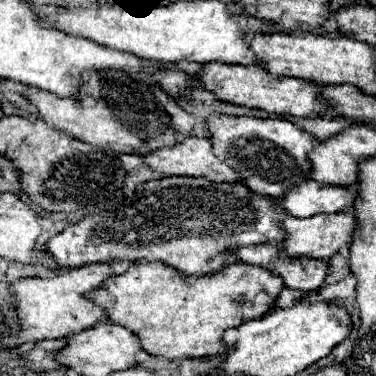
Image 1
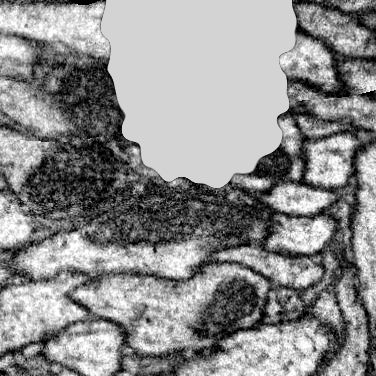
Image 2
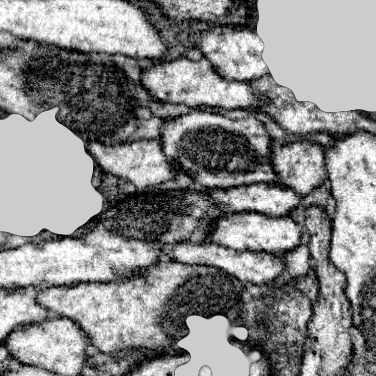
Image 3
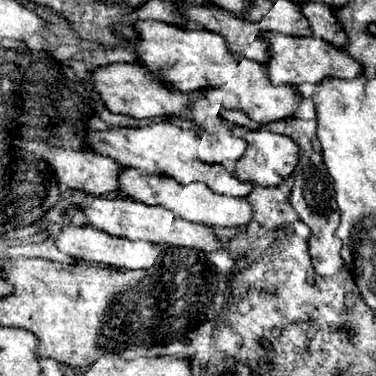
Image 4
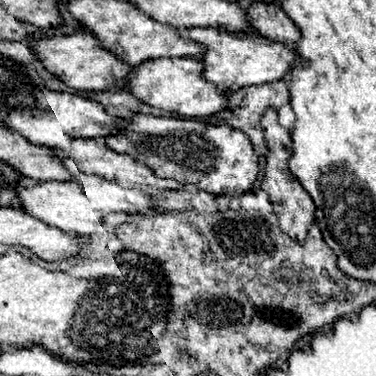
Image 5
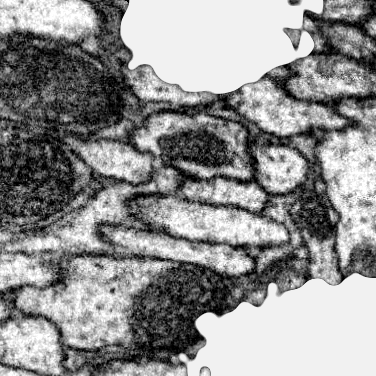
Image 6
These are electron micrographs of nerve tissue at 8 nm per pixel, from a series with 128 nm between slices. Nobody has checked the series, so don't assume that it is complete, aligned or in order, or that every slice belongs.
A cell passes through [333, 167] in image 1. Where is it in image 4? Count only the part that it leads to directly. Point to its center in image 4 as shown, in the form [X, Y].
[270, 158]

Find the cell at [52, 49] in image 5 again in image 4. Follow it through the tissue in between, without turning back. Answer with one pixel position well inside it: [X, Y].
[124, 88]

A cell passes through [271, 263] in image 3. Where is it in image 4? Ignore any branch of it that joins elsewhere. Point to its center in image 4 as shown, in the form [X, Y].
[81, 242]

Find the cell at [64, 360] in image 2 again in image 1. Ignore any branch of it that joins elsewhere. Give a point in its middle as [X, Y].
[106, 348]

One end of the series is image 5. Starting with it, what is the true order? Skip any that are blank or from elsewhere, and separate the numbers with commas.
5, 4, 6, 3, 2, 1

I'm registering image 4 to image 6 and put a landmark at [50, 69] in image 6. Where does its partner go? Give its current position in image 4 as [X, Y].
[43, 82]

